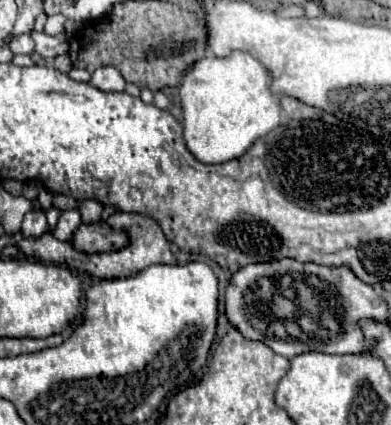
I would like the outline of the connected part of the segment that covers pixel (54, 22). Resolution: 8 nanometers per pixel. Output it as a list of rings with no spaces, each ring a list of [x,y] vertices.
[[[48,16],[46,20],[46,26],[44,26],[44,34],[50,34],[50,36],[56,36],[56,34],[62,34],[64,32],[64,24],[66,24],[66,18],[64,16]]]

